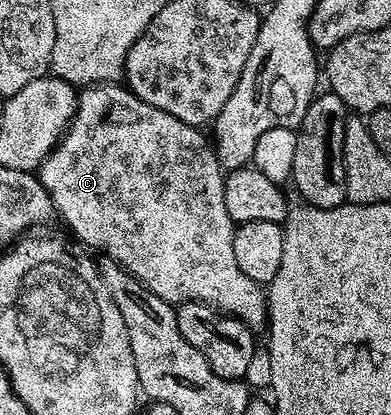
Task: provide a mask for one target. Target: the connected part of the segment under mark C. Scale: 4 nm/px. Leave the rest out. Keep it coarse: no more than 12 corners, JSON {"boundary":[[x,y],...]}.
{"boundary":[[78,92],[37,168],[84,248],[253,333],[210,138]]}

